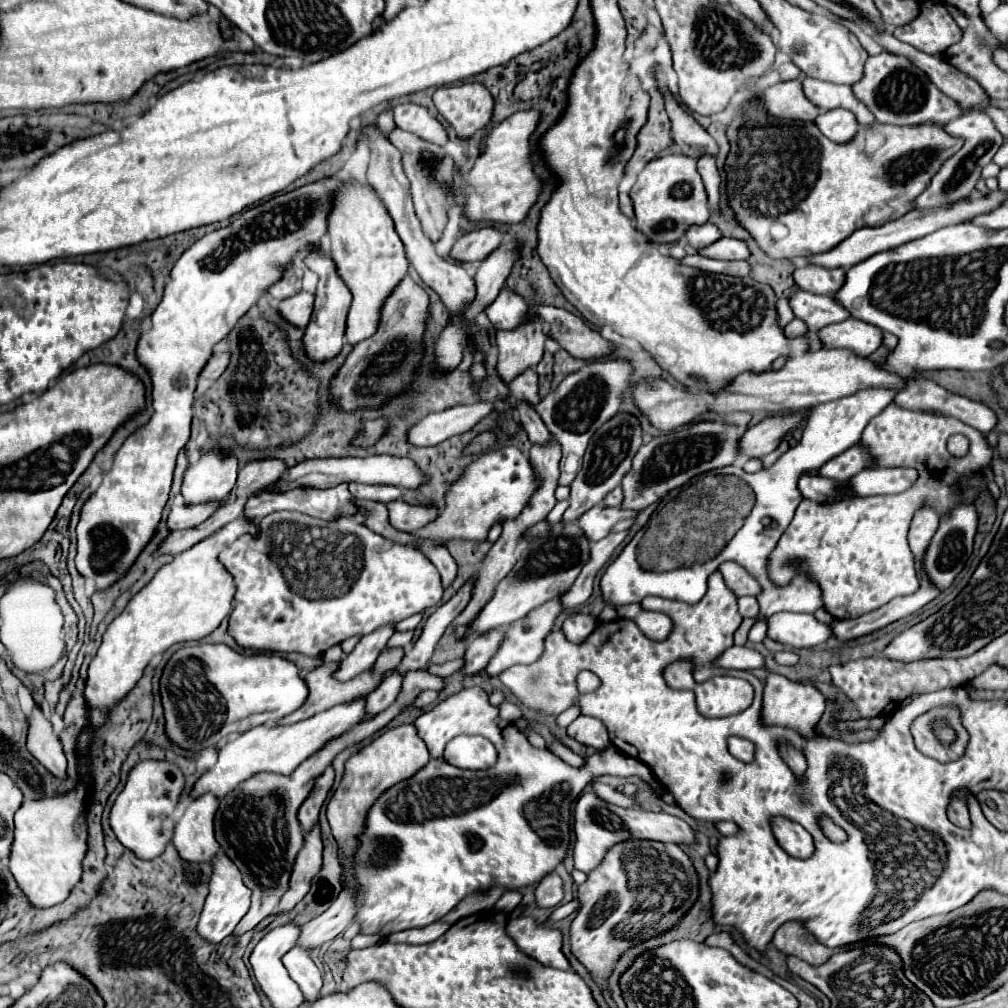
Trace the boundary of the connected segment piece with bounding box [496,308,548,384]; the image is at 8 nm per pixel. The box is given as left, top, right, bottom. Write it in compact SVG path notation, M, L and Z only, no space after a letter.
M532 308L532 318L516 330L498 330L498 362L496 374L504 384L510 384L520 372L534 368L544 356L544 324Z

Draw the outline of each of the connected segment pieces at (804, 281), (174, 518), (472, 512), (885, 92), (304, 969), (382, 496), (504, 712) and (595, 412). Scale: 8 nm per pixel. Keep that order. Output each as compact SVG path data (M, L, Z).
M804 264L794 270L794 282L798 288L812 294L832 294L844 284L844 268L818 268L816 264Z
M208 502L208 504L194 504L194 506L186 506L186 504L172 506L166 524L170 530L194 528L194 526L202 524L206 518L210 518L220 504L222 502Z
M514 446L500 448L488 454L482 454L468 470L448 488L444 512L428 526L424 526L418 536L432 538L440 544L452 538L462 540L486 540L492 524L506 518L516 518L522 508L528 504L530 494L538 488L538 480L528 458Z
M882 52L866 60L864 76L860 84L852 84L852 92L856 100L870 108L876 122L880 124L892 126L920 126L928 122L946 124L962 114L962 108L952 98L944 96L944 92L940 92L924 72L914 68L908 58L890 52Z
M294 946L292 950L288 950L282 958L282 964L286 966L290 978L300 986L300 990L304 992L306 1000L316 1000L318 992L322 988L322 974L316 968L316 964L312 962L310 954L306 948L302 946Z
M352 482L350 490L352 490L352 496L356 498L368 498L382 504L388 504L400 496L400 488L394 488L394 486L362 486Z
M504 700L504 702L502 702L498 708L500 708L500 716L502 716L504 720L508 720L508 722L516 722L516 720L522 716L520 708L518 708L516 704L508 702L508 700Z
M594 360L592 364L580 368L578 372L566 376L556 390L552 390L534 410L544 420L546 428L552 432L556 442L562 446L560 460L560 484L568 486L576 478L582 456L592 434L608 422L620 408L622 396L630 388L632 366L626 360Z

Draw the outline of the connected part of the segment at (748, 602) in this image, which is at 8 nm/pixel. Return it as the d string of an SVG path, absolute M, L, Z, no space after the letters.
M754 596L738 598L738 606L740 606L740 614L744 618L758 618L760 616L760 606L758 606L758 600Z

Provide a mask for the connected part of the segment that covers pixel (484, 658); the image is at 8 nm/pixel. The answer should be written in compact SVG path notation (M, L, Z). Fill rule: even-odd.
M492 630L486 634L480 634L476 638L472 638L468 642L468 648L464 652L464 666L462 666L462 676L478 676L486 664L490 662L490 658L496 654L496 650L500 648L500 642L504 638L504 632L500 630Z

